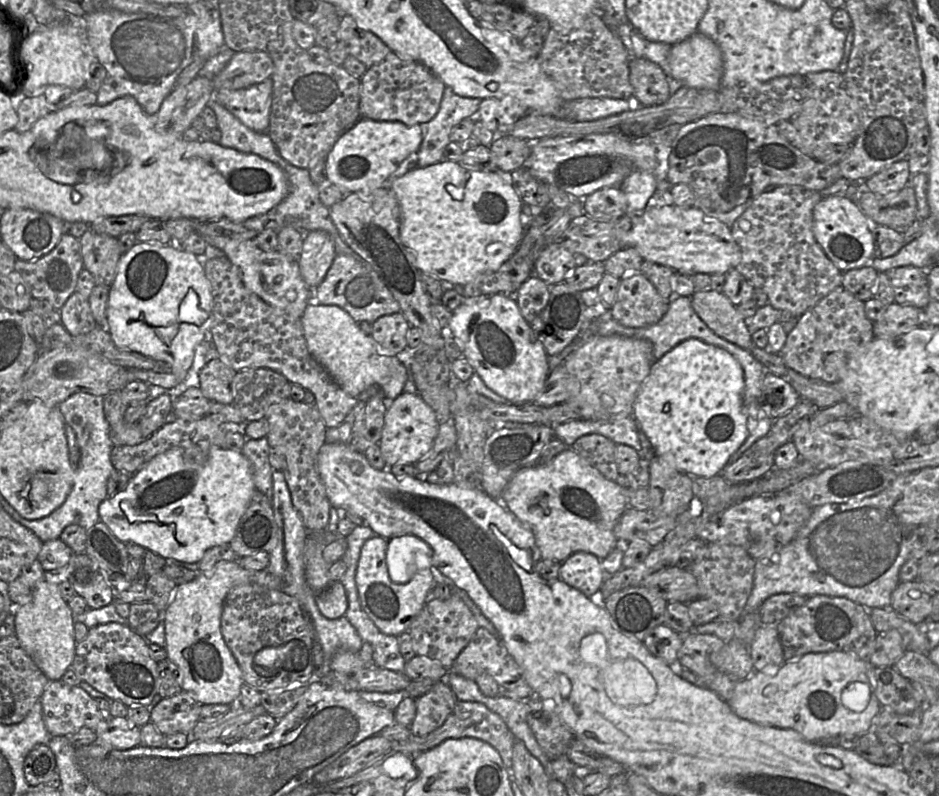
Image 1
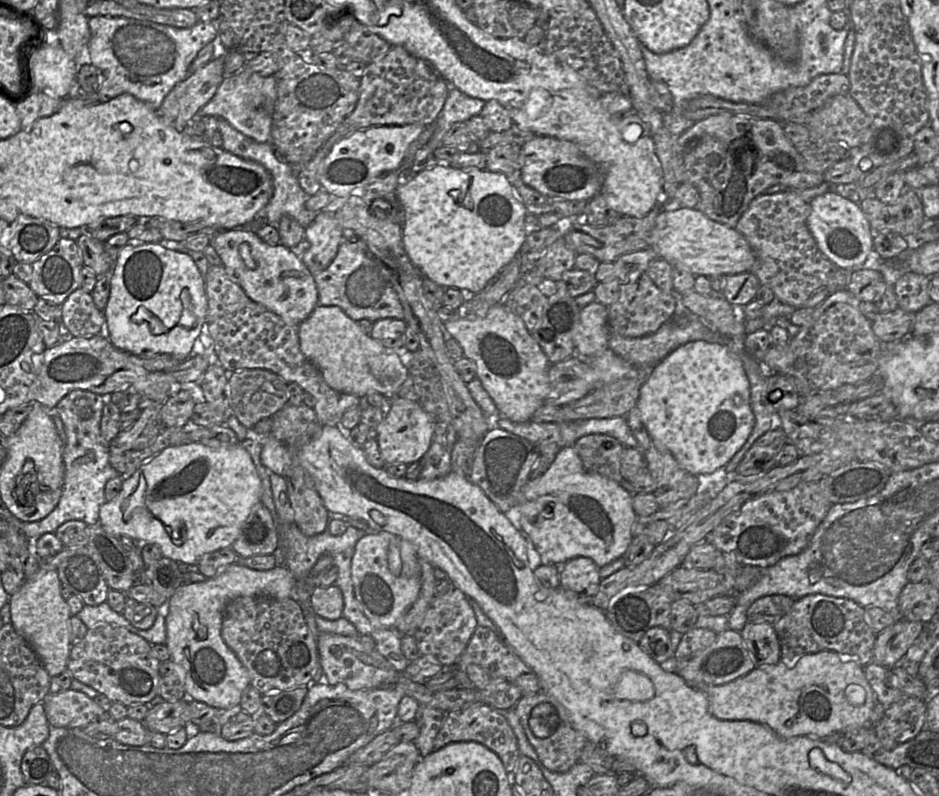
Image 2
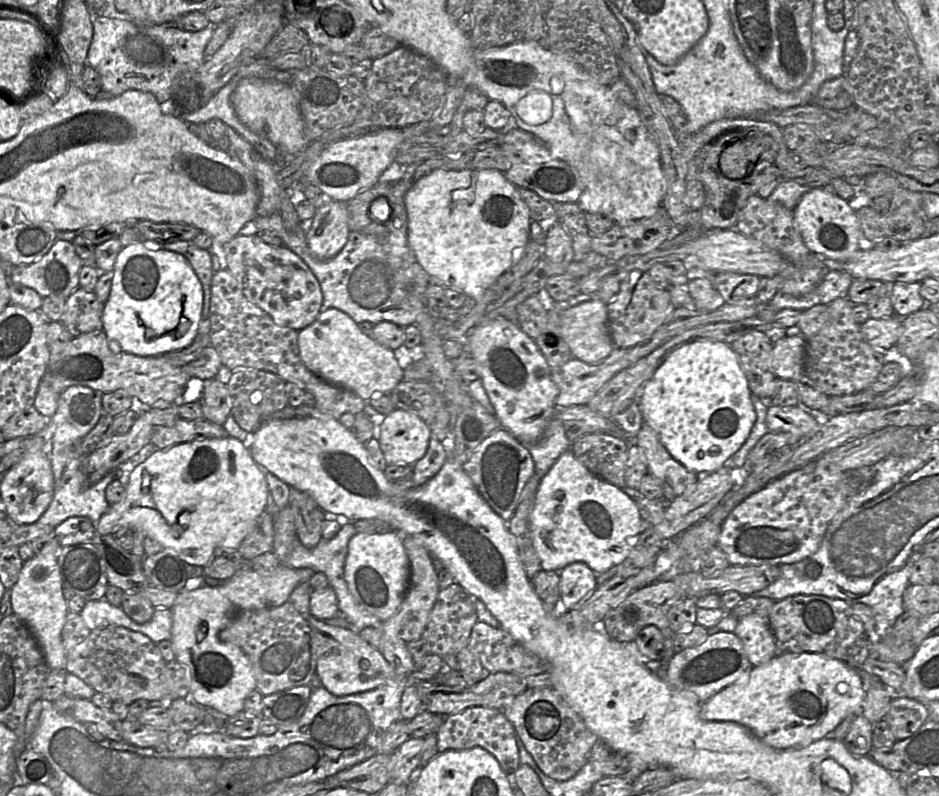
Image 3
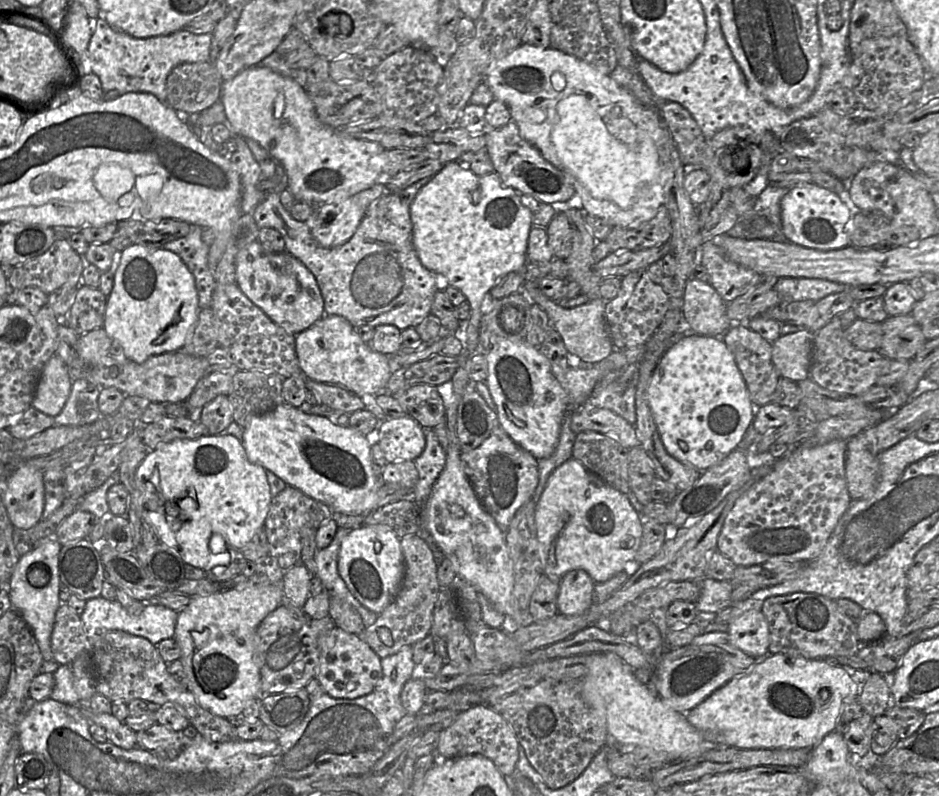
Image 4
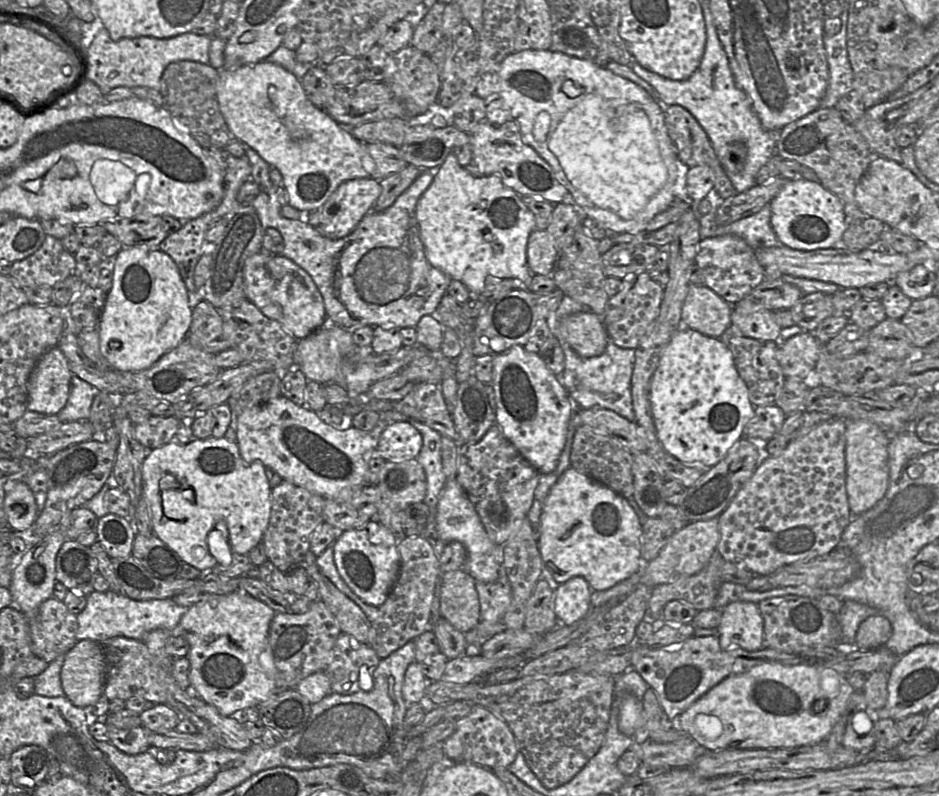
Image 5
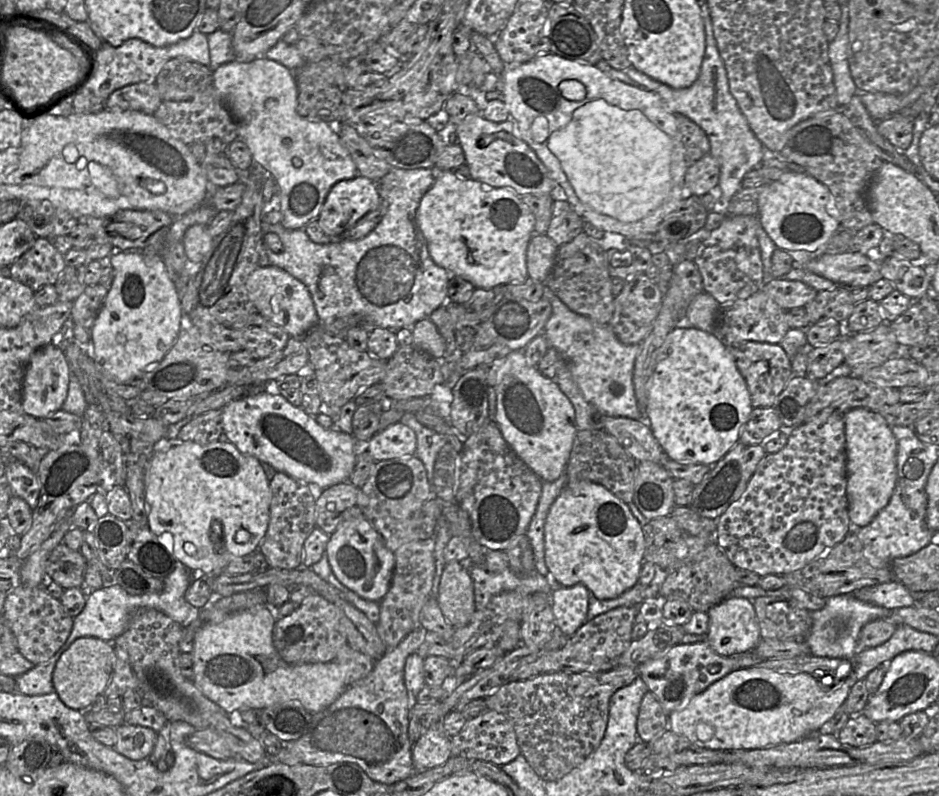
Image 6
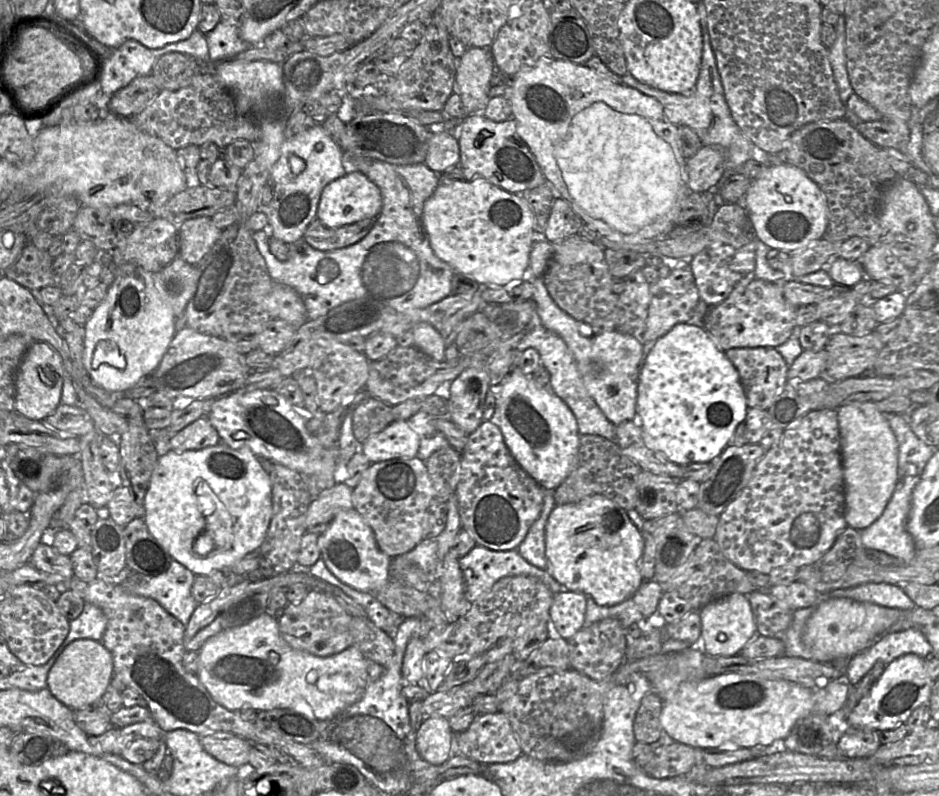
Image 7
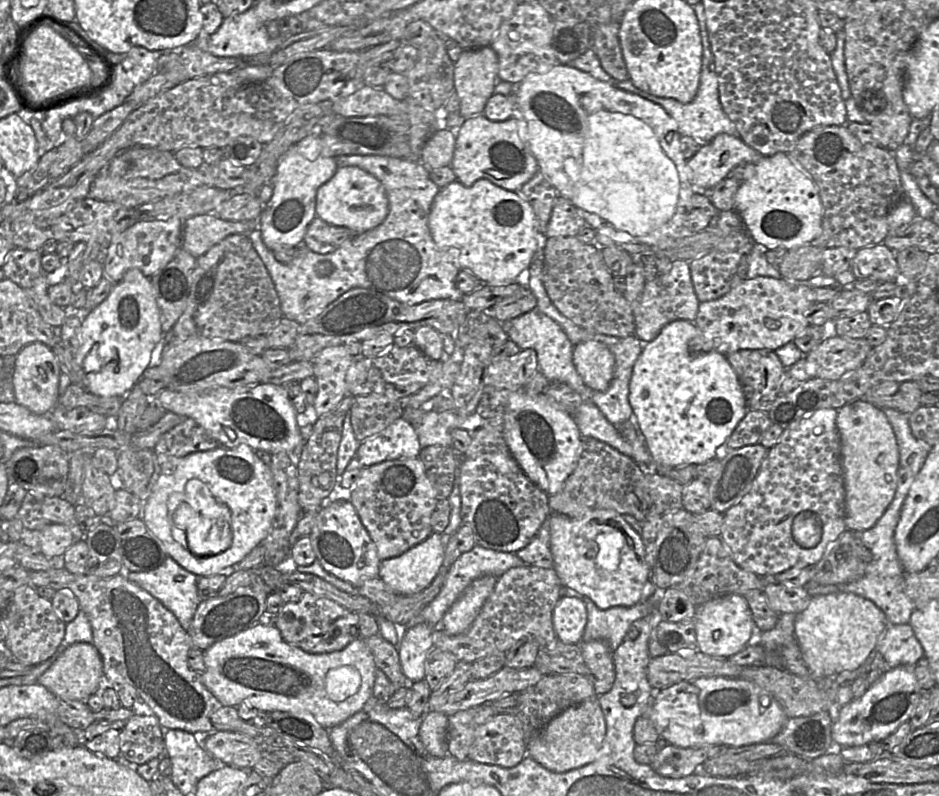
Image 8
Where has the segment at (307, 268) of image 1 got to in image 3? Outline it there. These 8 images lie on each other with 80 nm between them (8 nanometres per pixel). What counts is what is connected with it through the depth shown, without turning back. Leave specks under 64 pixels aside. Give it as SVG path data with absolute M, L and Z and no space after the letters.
M330 201L317 208L306 238L315 258L329 260L345 246L349 234L347 202Z

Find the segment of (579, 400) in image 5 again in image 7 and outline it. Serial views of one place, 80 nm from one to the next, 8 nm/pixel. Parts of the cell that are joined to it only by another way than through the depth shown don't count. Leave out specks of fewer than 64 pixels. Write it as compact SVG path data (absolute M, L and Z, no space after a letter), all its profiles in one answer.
M542 277L532 278L533 300L541 324L558 334L571 351L585 388L606 418L615 426L637 420L636 399L638 374L644 359L644 343L640 338L620 331L595 330L577 321L554 302Z

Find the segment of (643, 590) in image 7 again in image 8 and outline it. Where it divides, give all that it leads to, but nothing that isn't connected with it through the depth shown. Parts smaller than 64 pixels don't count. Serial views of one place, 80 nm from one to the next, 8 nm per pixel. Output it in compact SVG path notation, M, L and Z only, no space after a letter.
M567 588L563 596L577 597L585 604L587 623L581 641L605 641L613 653L624 641L632 623L652 613L652 604L644 601L630 607L615 606L601 610L590 598L573 589Z

